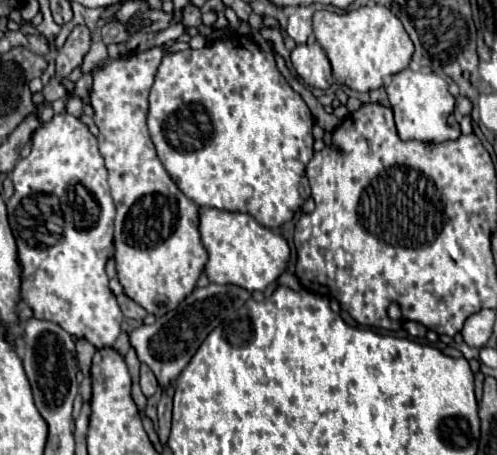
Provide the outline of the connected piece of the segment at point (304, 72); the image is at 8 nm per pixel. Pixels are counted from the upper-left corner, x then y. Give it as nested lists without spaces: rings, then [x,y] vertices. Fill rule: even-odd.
[[[318,43],[298,45],[292,51],[292,65],[302,81],[316,89],[328,89],[334,83],[332,65]]]

